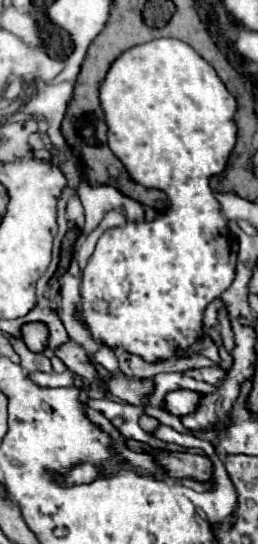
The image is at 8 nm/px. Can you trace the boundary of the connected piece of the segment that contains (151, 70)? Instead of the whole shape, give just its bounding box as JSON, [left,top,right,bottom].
[77,42,237,362]

